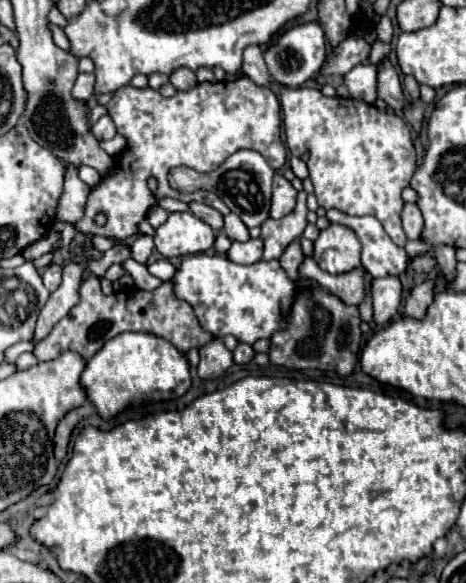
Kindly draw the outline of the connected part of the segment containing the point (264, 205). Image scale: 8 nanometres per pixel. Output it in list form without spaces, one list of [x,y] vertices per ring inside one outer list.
[[[238,150],[236,154],[228,156],[226,162],[208,174],[198,174],[192,168],[172,168],[170,170],[170,186],[180,192],[194,192],[194,190],[212,190],[216,192],[226,206],[242,218],[242,222],[252,228],[260,226],[268,218],[270,210],[270,196],[272,196],[272,176],[274,170],[268,166],[268,162],[254,150]]]

